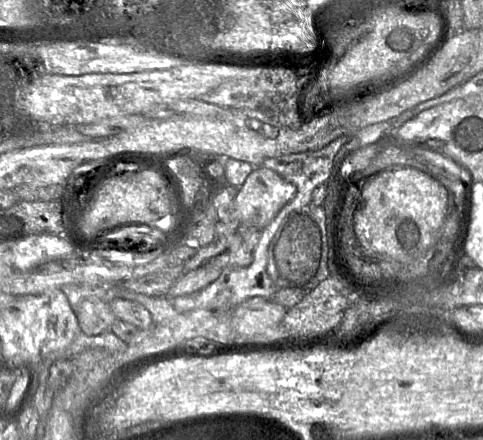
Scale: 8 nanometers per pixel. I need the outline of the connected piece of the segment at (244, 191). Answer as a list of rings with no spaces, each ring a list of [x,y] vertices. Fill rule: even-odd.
[[[254,168],[237,189],[233,204],[239,222],[262,231],[291,201],[296,187],[266,168]]]

